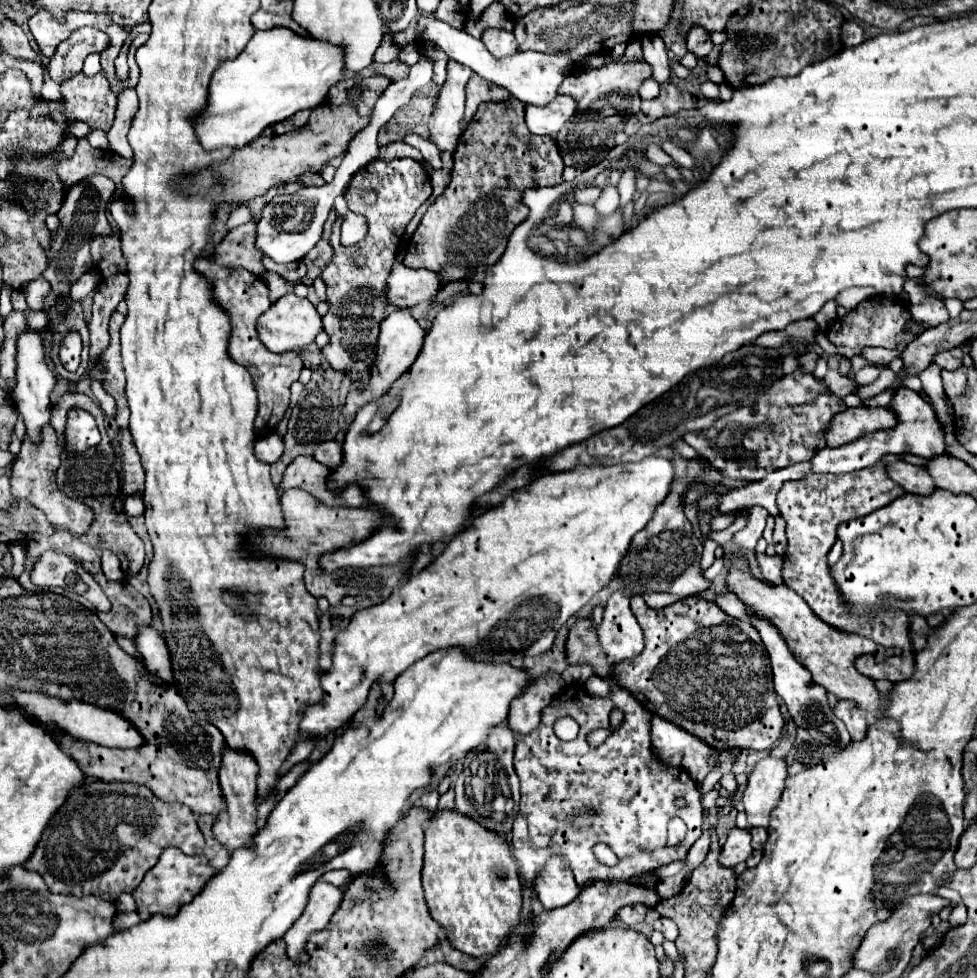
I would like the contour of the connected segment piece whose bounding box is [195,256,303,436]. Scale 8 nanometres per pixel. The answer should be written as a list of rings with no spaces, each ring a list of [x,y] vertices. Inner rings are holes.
[[[211,256],[199,258],[195,262],[197,272],[203,272],[203,276],[215,280],[215,296],[221,300],[223,308],[231,312],[231,340],[229,340],[229,352],[231,358],[239,364],[245,364],[255,380],[255,388],[259,394],[259,412],[255,418],[255,432],[259,436],[265,436],[275,430],[277,422],[283,418],[287,406],[289,406],[289,386],[299,378],[299,372],[303,368],[303,362],[297,352],[283,352],[275,354],[269,352],[263,342],[257,338],[257,320],[259,316],[271,306],[269,300],[269,288],[263,282],[263,278],[255,276],[253,272],[245,268],[223,268],[211,260]]]

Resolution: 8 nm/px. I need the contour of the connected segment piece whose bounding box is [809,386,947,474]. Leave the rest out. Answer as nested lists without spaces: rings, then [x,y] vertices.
[[[907,386],[897,388],[895,398],[889,404],[889,408],[897,414],[897,426],[895,428],[875,432],[875,434],[867,434],[867,436],[863,436],[851,444],[841,446],[841,448],[823,448],[823,452],[817,452],[811,458],[809,468],[813,472],[839,474],[839,472],[853,472],[853,470],[873,466],[875,462],[879,462],[887,454],[917,454],[917,456],[923,456],[927,460],[933,460],[933,458],[945,454],[947,444],[943,440],[943,428],[937,422],[931,404],[925,402],[919,392],[909,390]]]

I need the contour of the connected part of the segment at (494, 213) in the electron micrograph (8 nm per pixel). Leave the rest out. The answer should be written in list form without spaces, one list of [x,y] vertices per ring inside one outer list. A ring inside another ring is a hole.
[[[513,96],[503,102],[489,102],[479,106],[469,128],[461,134],[457,150],[453,154],[455,164],[451,170],[451,184],[429,206],[419,228],[411,236],[407,254],[403,258],[409,268],[427,268],[443,272],[443,276],[447,276],[447,282],[469,278],[475,272],[485,272],[485,266],[493,266],[503,256],[509,236],[529,214],[529,208],[521,200],[523,192],[527,188],[555,186],[563,182],[565,164],[559,154],[557,142],[551,136],[531,134],[525,126],[525,120],[521,118],[523,108],[515,108],[517,114],[513,114]]]

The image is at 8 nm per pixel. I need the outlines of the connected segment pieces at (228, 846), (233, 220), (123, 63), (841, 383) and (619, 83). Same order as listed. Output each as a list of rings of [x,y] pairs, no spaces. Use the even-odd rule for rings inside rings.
[[[227,748],[227,756],[223,756],[223,764],[219,770],[219,782],[223,784],[223,796],[227,796],[227,812],[217,816],[213,824],[213,834],[221,842],[221,846],[233,854],[237,848],[255,848],[255,834],[259,832],[257,826],[257,764],[251,756],[235,752]]]
[[[239,204],[233,212],[231,212],[231,216],[229,216],[229,222],[227,222],[227,228],[231,230],[231,228],[235,228],[235,226],[239,226],[239,224],[245,224],[245,222],[249,222],[253,216],[251,216],[251,210],[249,210],[249,206],[247,204]]]
[[[125,47],[120,51],[119,56],[115,60],[116,73],[119,79],[126,79],[129,72],[129,67],[127,63],[127,51],[124,51]]]
[[[829,368],[829,372],[825,374],[825,380],[827,380],[827,386],[831,388],[831,392],[839,392],[839,396],[847,396],[859,388],[859,384],[855,380],[851,380],[849,376],[841,374],[835,368]]]
[[[635,60],[635,62],[611,62],[607,66],[595,68],[595,70],[585,70],[585,68],[575,68],[571,72],[571,76],[567,80],[563,80],[559,94],[569,94],[577,100],[579,108],[577,112],[587,112],[587,108],[591,108],[591,104],[595,104],[595,100],[599,100],[599,96],[609,96],[611,92],[627,92],[629,96],[637,96],[639,86],[651,78],[651,64],[645,60]]]

